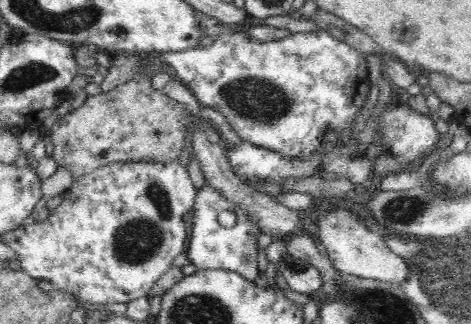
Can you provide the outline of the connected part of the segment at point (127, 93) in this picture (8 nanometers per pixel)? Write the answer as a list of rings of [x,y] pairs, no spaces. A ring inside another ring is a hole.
[[[136,78],[116,86],[112,91],[100,92],[86,99],[82,105],[72,109],[50,128],[50,153],[62,166],[78,179],[96,171],[99,167],[113,163],[160,162],[169,164],[179,159],[180,153],[188,145],[184,104],[167,95],[161,84],[154,79]]]

